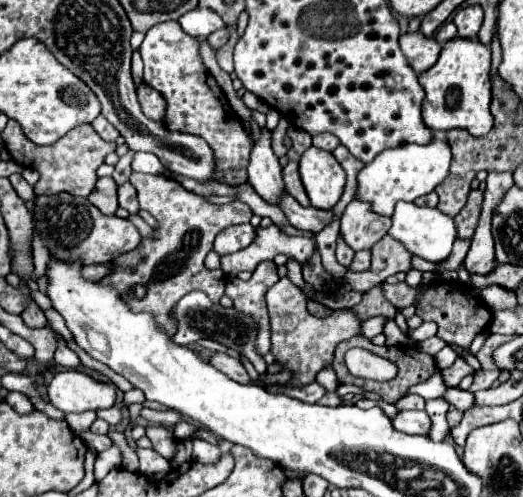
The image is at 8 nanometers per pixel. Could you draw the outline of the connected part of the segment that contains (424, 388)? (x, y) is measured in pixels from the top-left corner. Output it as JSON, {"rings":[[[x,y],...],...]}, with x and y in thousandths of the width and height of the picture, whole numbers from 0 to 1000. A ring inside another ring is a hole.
{"rings":[[[834,742],[834,751],[830,751],[826,763],[818,763],[818,767],[811,767],[811,771],[803,771],[803,775],[780,783],[780,791],[795,791],[795,795],[803,795],[803,799],[811,799],[811,803],[834,803],[834,799],[841,799],[849,787],[853,787],[853,775],[845,771],[841,742]]]}

